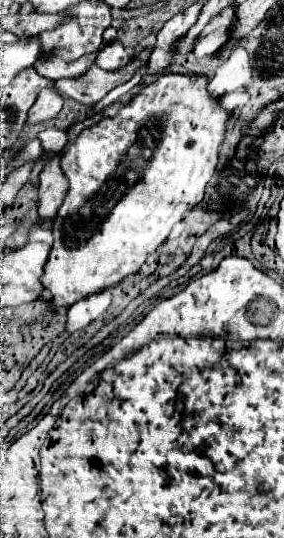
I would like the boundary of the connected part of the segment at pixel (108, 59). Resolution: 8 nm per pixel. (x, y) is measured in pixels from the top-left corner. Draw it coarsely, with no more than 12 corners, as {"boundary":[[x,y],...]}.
{"boundary":[[112,41],[100,51],[96,65],[116,71],[132,61],[122,43]]}

